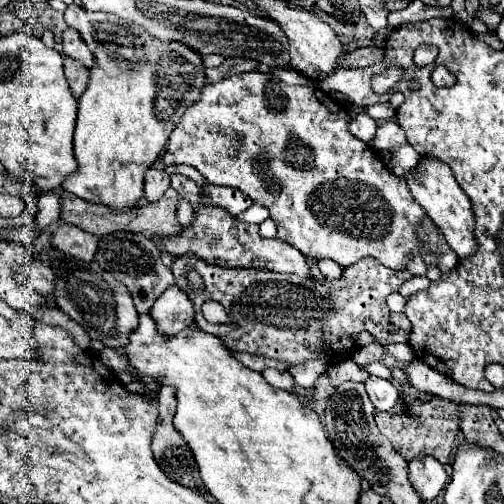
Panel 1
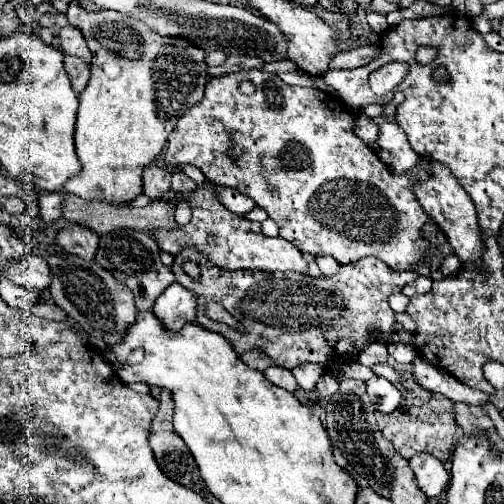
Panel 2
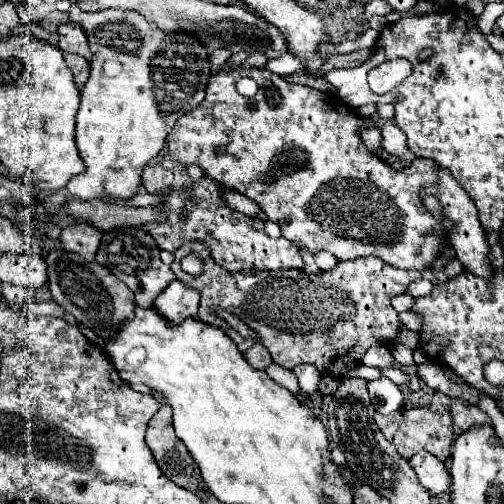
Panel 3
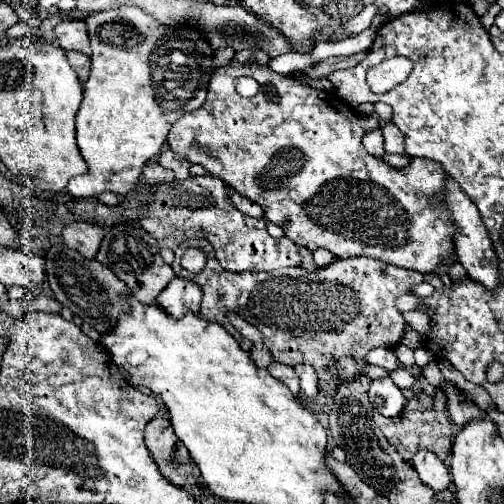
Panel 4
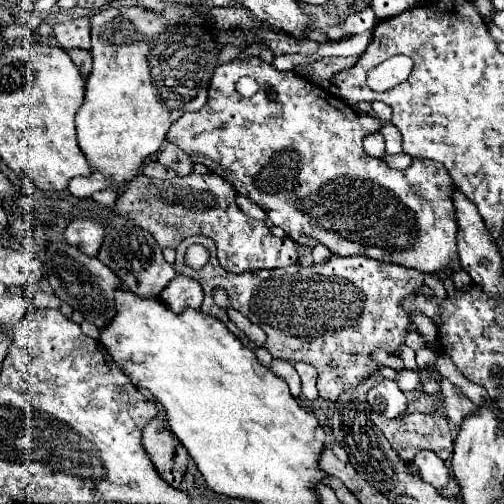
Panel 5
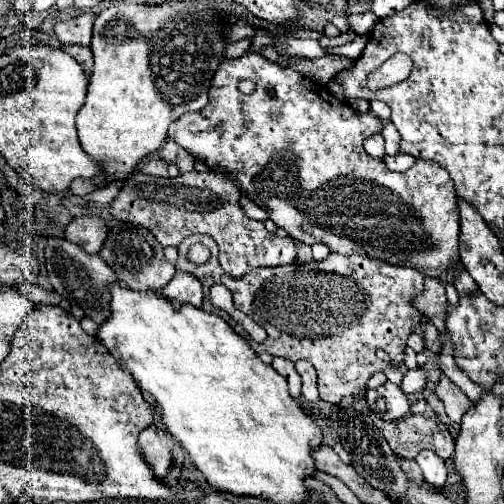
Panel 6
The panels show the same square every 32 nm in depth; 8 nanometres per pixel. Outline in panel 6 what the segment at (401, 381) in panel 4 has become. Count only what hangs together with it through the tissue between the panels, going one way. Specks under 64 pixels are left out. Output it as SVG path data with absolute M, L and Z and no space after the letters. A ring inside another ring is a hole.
M424 368L408 370L408 372L402 376L402 382L400 382L400 388L402 388L406 394L424 390L424 386L426 386L426 370L424 370Z

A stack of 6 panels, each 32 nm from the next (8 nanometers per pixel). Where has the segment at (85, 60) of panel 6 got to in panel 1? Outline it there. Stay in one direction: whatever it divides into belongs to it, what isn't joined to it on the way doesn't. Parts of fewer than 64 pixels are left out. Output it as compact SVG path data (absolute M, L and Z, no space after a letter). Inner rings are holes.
M64 58L64 68L66 68L66 80L70 84L70 90L74 94L74 98L78 100L82 96L82 92L86 90L88 84L88 68L84 68L80 62L72 60L72 58Z

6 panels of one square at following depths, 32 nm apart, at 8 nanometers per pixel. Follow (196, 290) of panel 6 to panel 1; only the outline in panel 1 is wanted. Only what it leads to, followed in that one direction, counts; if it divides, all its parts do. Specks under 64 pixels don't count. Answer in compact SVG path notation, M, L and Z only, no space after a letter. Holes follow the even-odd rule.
M168 288L152 306L150 316L154 318L158 332L166 336L176 336L184 328L194 324L194 308L188 296L178 288Z

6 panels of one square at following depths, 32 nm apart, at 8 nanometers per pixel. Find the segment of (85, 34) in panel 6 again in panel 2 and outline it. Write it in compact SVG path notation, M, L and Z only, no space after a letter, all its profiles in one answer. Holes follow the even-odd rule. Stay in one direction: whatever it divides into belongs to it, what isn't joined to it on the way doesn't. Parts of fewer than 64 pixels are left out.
M66 26L60 30L60 42L62 42L62 52L82 58L86 64L92 64L92 54L86 46L86 40L82 32L78 32L74 26Z

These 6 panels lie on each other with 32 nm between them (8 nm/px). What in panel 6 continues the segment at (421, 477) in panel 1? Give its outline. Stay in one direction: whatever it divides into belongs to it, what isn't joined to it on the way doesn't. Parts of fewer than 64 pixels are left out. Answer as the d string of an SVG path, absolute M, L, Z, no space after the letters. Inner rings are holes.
M422 450L416 458L414 458L422 470L422 476L428 484L432 484L434 488L442 488L446 484L446 464L440 456L436 456L430 450Z

